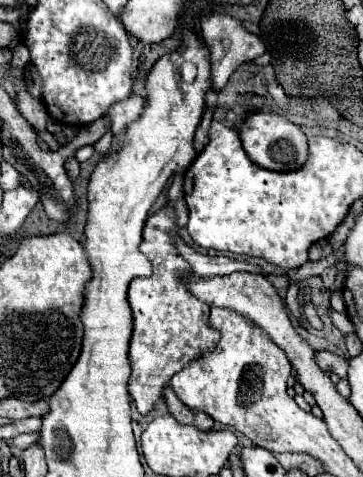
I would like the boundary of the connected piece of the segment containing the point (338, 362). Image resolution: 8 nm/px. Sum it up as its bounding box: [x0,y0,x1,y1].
[315,350,347,378]

